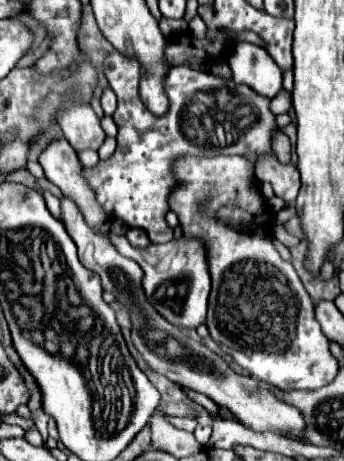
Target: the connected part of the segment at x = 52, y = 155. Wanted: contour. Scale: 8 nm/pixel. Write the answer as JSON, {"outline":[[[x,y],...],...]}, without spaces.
{"outline":[[[65,136],[55,138],[41,154],[39,164],[45,170],[45,178],[59,186],[63,194],[69,194],[81,210],[85,210],[85,218],[89,218],[89,226],[97,226],[99,230],[105,230],[111,234],[111,222],[101,214],[101,208],[97,206],[93,192],[89,190],[87,182],[81,178],[81,162],[77,158],[77,152],[71,148]]]}

